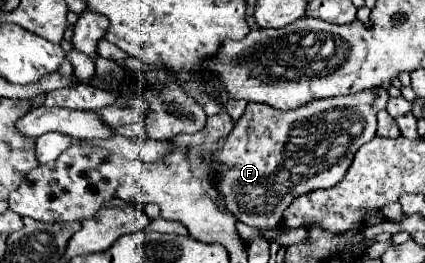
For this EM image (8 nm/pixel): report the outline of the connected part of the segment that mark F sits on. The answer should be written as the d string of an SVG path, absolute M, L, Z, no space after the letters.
M377 86L353 96L313 100L305 104L305 108L297 108L293 112L281 112L277 108L269 108L267 104L247 104L245 114L239 122L235 122L225 146L215 154L215 160L221 164L217 188L227 200L229 212L233 212L245 224L269 224L271 218L273 224L281 224L281 214L295 198L317 188L335 186L345 176L359 146L373 140L377 130L377 112L385 108L387 102L389 92Z

